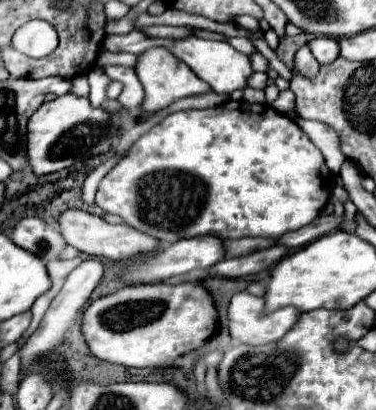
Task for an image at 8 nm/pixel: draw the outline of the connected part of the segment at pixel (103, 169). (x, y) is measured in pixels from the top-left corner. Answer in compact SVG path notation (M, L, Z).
M114 154L110 160L106 160L104 164L100 164L88 178L86 178L86 182L84 182L84 194L82 194L82 200L84 202L88 202L88 204L94 204L94 194L96 194L96 188L98 188L98 184L100 184L100 180L102 180L102 176L106 176L108 174L108 170L112 170L116 164L118 164L118 160L120 160L122 156L118 156L118 154Z

